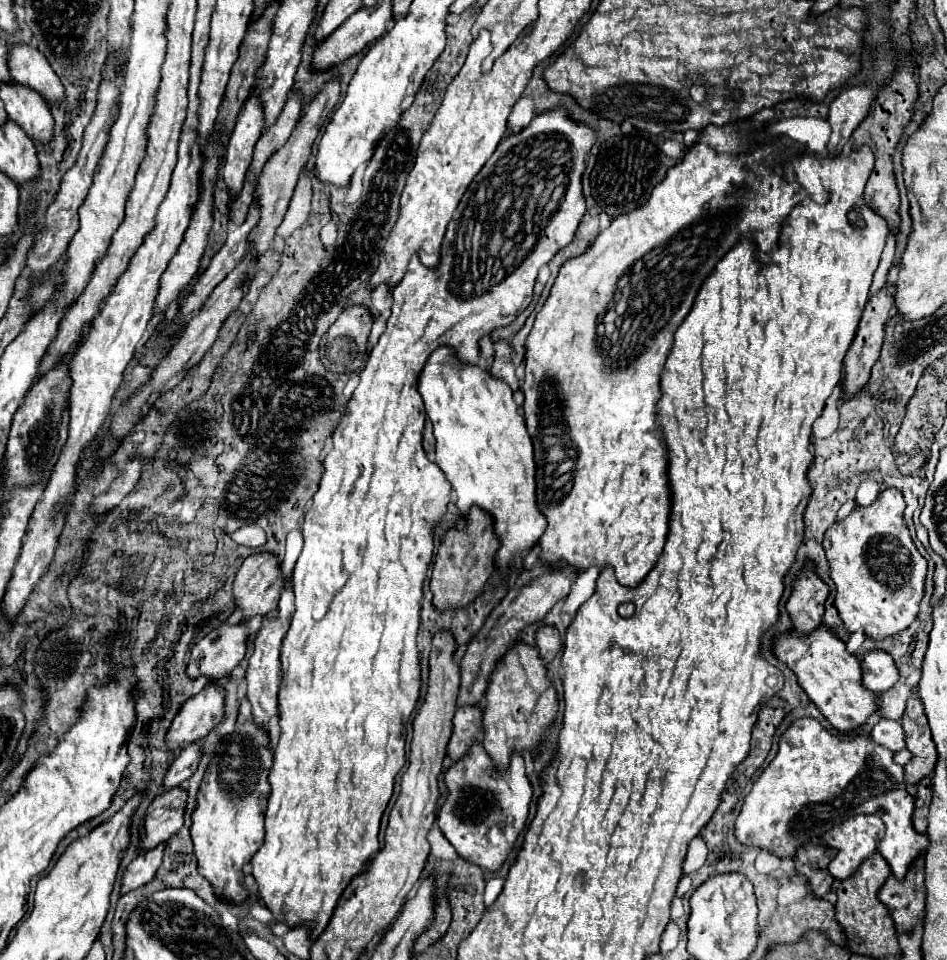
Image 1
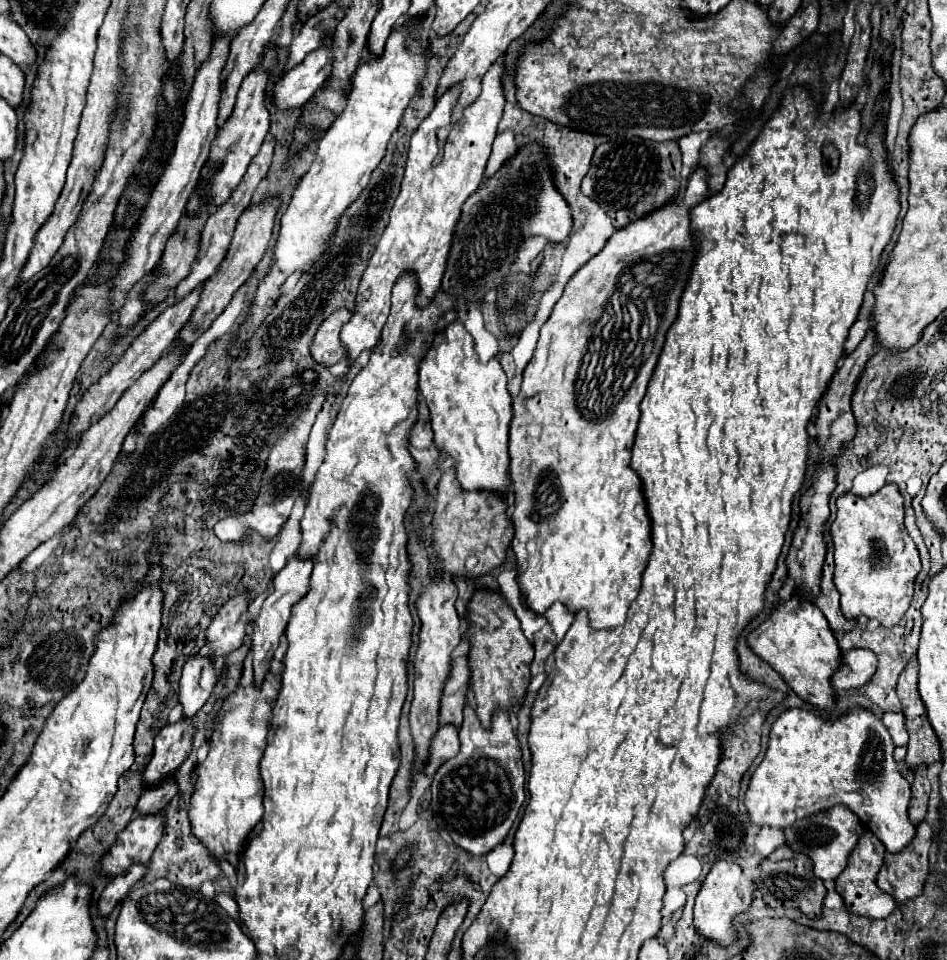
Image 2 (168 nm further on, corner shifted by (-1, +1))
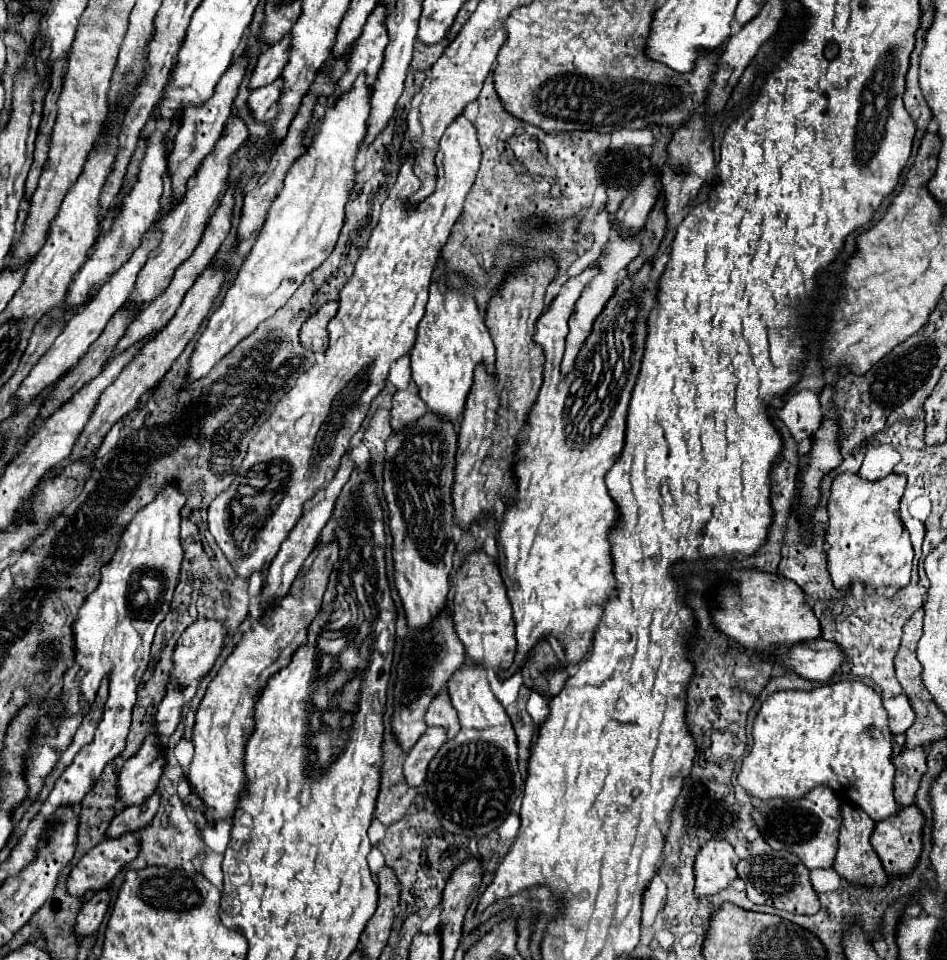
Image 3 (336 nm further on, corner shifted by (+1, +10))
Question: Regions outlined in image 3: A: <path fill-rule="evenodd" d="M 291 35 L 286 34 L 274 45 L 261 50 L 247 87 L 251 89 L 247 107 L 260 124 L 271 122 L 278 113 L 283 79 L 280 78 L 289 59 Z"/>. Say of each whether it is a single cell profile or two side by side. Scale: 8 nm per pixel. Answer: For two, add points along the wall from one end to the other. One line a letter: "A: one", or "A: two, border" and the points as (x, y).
A: two, border (280, 78), (265, 84), (251, 90)

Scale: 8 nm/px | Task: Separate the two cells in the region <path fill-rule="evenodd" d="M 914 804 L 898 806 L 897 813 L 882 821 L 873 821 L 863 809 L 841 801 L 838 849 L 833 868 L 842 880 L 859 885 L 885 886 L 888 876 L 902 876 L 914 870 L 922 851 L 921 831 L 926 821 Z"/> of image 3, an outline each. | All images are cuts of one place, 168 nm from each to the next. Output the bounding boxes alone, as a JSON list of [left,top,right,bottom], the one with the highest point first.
[[833,801,888,888],[870,803,926,876]]

